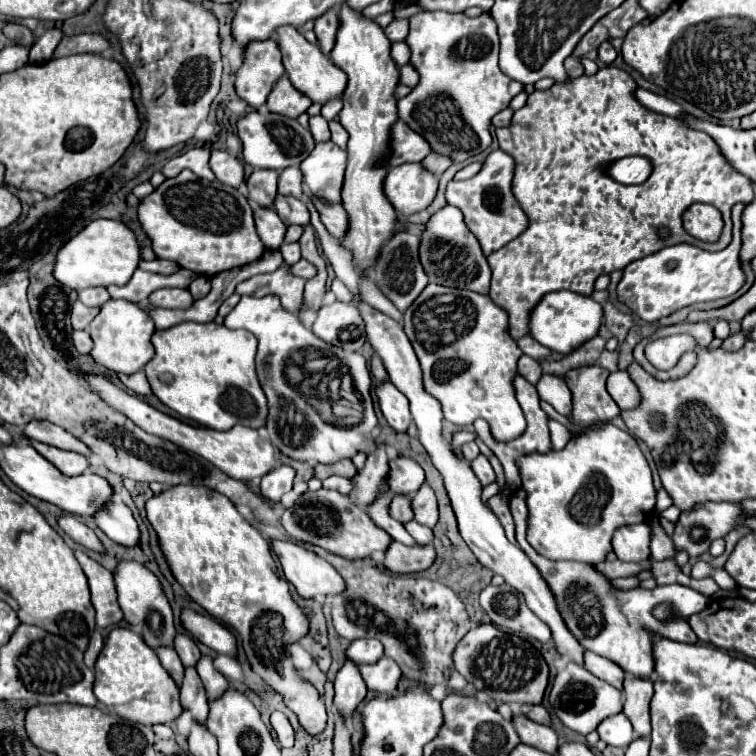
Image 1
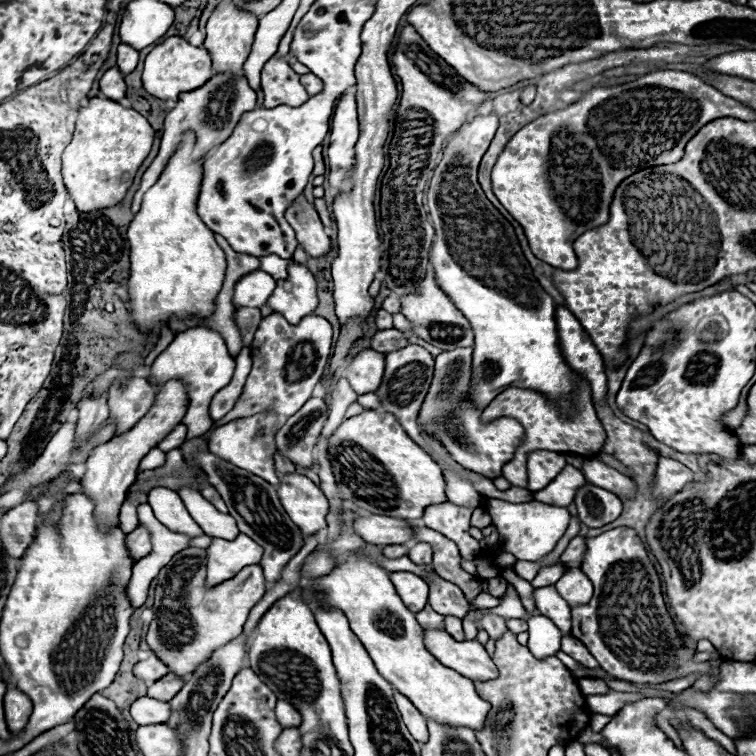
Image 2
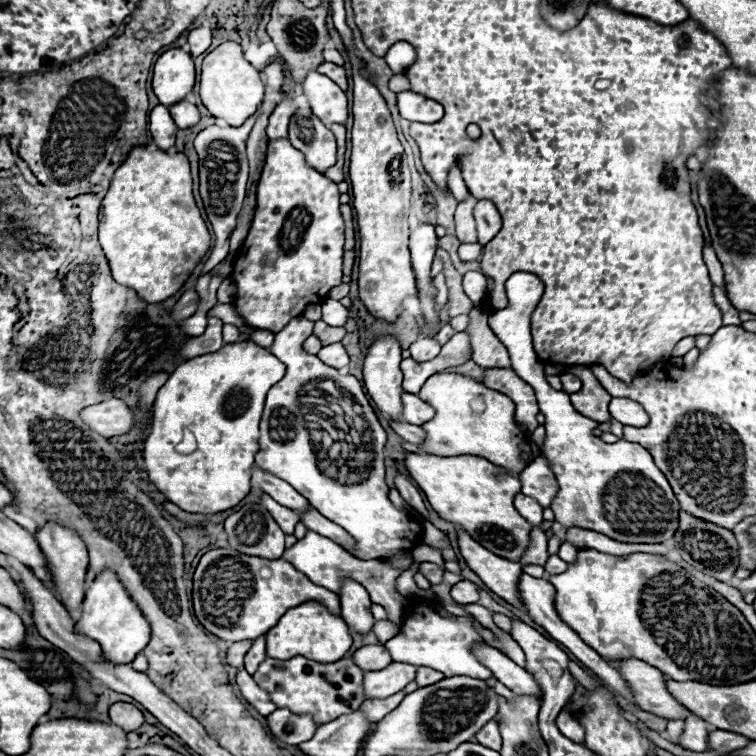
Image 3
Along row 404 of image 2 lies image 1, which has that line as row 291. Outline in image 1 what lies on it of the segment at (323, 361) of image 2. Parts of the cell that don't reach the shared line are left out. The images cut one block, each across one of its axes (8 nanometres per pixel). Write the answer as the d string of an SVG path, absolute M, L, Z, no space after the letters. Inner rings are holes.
M280 266L280 270L272 274L260 274L252 276L240 286L236 286L236 294L240 296L266 296L266 294L276 294L282 302L282 306L290 312L300 310L302 302L302 290L304 290L304 278L292 276L288 272L288 266Z

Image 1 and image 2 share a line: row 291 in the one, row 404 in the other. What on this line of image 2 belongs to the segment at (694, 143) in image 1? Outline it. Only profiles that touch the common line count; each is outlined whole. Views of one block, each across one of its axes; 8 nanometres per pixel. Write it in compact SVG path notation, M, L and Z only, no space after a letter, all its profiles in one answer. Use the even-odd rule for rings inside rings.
M572 372L572 378L574 378L574 384L576 384L576 390L570 392L570 404L572 404L570 418L562 418L560 408L546 394L530 390L530 388L506 388L482 412L482 416L480 416L482 422L492 422L492 420L498 420L498 418L514 418L514 420L518 420L524 426L524 438L522 438L520 446L516 448L514 458L508 464L504 464L504 468L502 468L502 476L512 486L527 487L526 454L532 452L532 450L574 452L578 456L594 456L604 446L606 432L604 432L604 426L600 424L600 420L596 416L596 410L592 406L590 384L578 372Z

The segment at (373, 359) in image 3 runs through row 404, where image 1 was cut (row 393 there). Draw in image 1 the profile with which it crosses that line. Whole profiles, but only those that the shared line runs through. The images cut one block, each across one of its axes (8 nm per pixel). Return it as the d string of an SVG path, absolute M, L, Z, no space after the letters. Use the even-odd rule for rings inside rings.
M384 382L376 388L376 396L380 402L380 410L386 418L386 422L396 430L396 432L406 432L410 422L412 422L412 414L410 414L410 406L408 406L408 398L396 390L396 386L392 382Z

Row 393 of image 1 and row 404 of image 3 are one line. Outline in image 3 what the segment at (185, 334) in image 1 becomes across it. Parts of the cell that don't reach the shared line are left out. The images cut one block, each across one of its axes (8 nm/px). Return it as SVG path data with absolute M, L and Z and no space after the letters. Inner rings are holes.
M250 340L226 344L218 352L196 356L180 364L156 394L150 434L142 450L148 478L158 488L158 492L162 492L178 508L192 514L218 514L244 500L250 492L252 466L258 452L258 422L266 392L284 376L284 372L284 364L276 360L268 348L256 346ZM184 432L190 432L196 440L196 448L190 454L176 450L176 446L184 440Z

